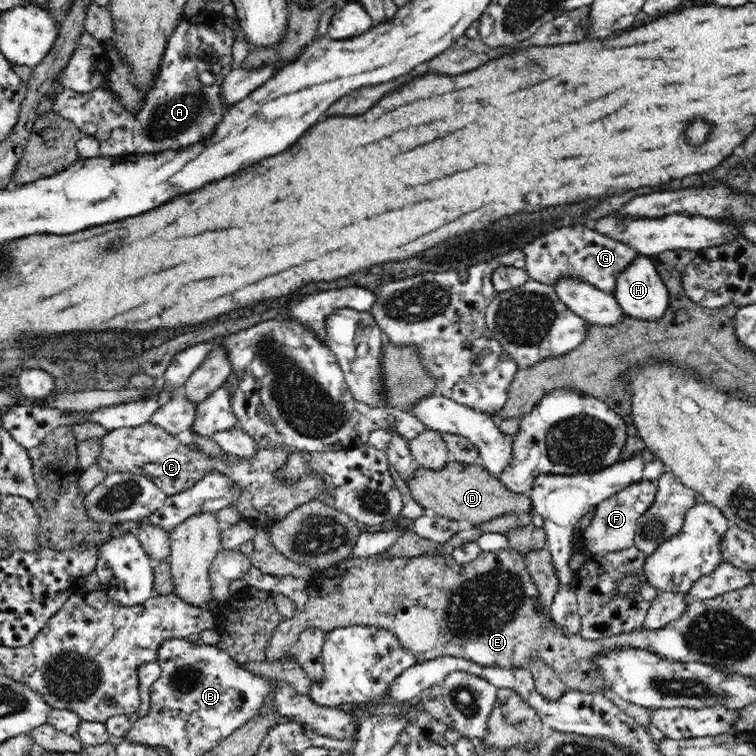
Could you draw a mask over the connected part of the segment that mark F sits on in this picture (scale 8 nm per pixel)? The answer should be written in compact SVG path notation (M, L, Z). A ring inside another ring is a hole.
M638 481L597 504L589 526L580 535L583 551L589 554L605 554L618 552L634 545L638 518L653 505L656 493L657 486L652 481Z

